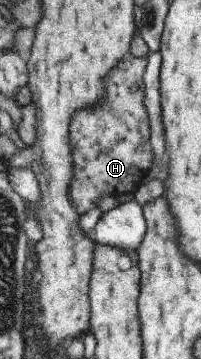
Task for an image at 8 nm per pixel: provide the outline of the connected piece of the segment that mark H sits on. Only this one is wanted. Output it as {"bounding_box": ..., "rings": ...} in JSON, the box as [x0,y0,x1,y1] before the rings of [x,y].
{"bounding_box":[69,55,151,214],"rings":[[[126,55],[103,76],[103,100],[91,109],[79,110],[71,120],[71,160],[73,178],[69,182],[69,196],[79,214],[95,208],[99,194],[133,193],[137,180],[151,166],[149,146],[149,117],[144,105],[142,74],[146,58]]]}

